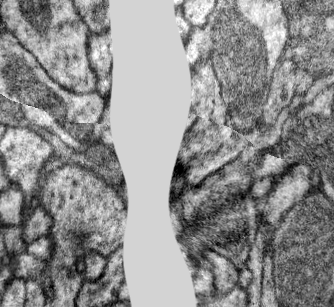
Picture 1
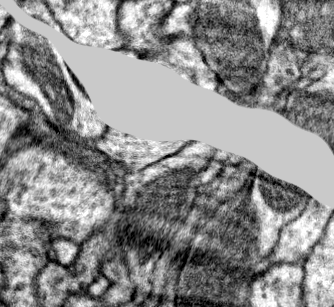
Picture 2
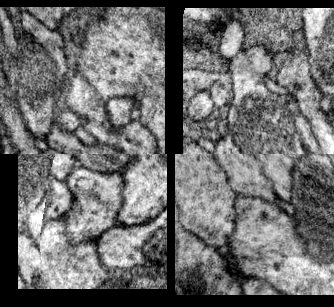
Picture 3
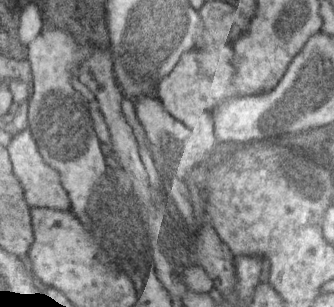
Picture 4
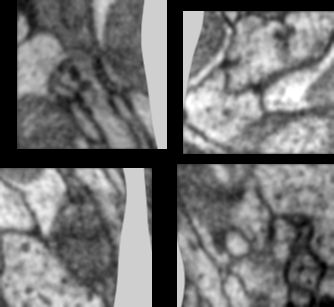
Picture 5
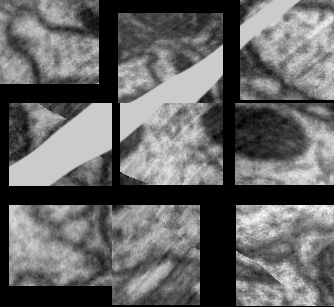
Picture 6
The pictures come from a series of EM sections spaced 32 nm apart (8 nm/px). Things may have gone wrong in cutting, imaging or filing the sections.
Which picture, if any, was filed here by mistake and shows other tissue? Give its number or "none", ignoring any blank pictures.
6

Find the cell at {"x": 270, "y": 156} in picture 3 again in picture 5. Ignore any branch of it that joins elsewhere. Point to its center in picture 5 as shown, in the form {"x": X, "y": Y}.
{"x": 30, "y": 121}

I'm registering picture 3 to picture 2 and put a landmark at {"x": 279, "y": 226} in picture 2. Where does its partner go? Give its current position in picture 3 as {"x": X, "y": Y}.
{"x": 263, "y": 162}

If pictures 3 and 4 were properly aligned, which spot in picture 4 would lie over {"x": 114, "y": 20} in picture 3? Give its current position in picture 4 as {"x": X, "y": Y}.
{"x": 249, "y": 169}

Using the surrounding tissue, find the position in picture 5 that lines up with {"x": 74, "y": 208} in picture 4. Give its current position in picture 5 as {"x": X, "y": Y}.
{"x": 40, "y": 230}

